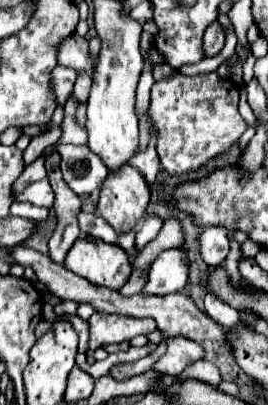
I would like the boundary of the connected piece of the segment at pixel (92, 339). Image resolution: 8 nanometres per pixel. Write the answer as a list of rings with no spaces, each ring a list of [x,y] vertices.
[[[95,312],[89,318],[89,348],[95,350],[101,344],[127,342],[137,334],[149,334],[157,329],[153,318],[131,318],[121,314],[101,314]]]

